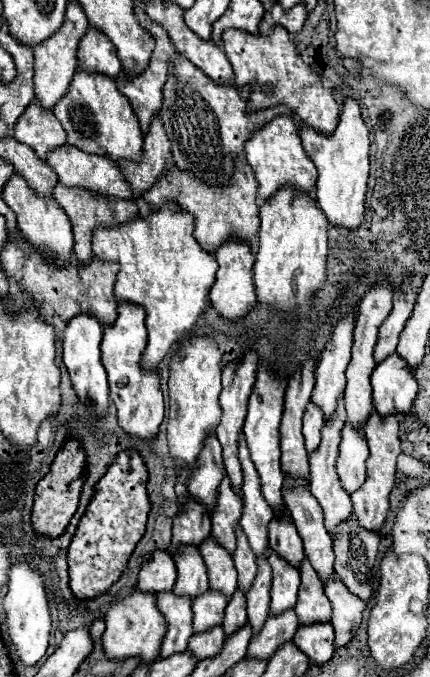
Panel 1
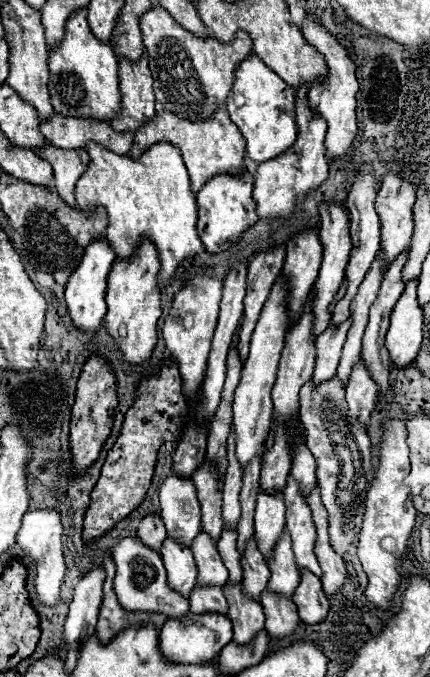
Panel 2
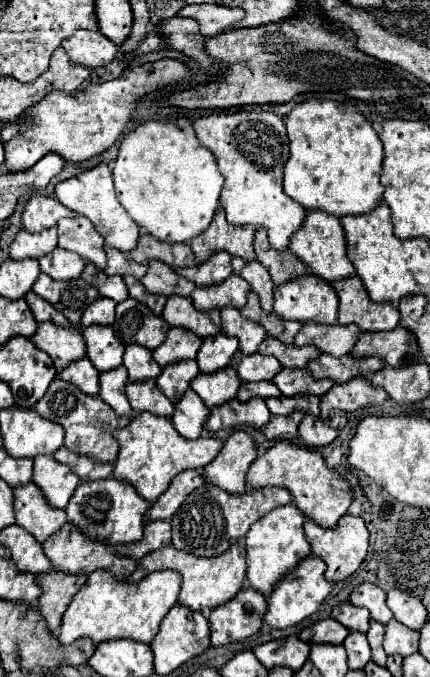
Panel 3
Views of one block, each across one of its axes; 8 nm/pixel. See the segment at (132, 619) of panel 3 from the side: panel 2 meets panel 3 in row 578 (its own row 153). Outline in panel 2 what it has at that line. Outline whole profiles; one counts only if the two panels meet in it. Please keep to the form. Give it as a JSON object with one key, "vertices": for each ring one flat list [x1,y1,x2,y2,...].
{"vertices":[[158,142,154,146,150,146,146,152,142,152,140,158,132,158,132,156,120,156,114,154,110,150,106,150,104,146,98,144,90,144,86,146,86,152,90,156,90,164,86,174,82,174,82,178,76,182,74,188,74,196,78,206,82,206,82,210,90,212,94,206,104,206,108,212,108,230,106,230,106,238,110,240,116,256,120,258,130,258,134,254,134,250,138,248,138,242,142,238,150,238,160,254,160,288,166,288,170,278,174,276,176,266,188,258,194,256,198,252,204,250,198,232,196,232,196,202,194,202,194,192,190,190,188,184,188,170,182,162,180,150,170,144,170,142]]}

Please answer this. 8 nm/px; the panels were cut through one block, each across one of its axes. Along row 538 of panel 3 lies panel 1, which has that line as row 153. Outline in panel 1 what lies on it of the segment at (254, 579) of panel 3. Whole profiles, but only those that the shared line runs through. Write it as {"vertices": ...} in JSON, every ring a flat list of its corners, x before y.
{"vertices":[[282,116,266,126,262,130,256,130,244,146,246,160,252,166,256,180,258,180,258,194,260,198,272,196,276,190,280,190,284,184,292,184,296,190,310,194,316,186,316,168,310,162,308,154,304,152,300,144,300,136,294,124,294,116]]}

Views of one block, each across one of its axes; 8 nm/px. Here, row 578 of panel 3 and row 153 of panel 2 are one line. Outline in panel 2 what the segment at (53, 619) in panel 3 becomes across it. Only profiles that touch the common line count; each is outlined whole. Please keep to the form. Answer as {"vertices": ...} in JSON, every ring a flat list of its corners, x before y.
{"vertices":[[42,146,42,150,34,150,42,160,48,160,54,170,54,186,56,192,70,204,76,206,74,200,74,182,82,176,88,166,86,150,58,150,56,146]]}

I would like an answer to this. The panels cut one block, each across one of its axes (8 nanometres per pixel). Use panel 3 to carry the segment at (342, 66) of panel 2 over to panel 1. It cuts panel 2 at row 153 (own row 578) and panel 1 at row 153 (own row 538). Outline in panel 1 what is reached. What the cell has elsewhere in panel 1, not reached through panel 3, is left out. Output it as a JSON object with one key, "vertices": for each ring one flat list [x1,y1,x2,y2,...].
{"vertices":[[346,98,342,104,338,126,332,134,322,134,306,124,300,128,302,146,316,164,318,182,316,182,316,200,324,210,330,224,338,224,342,228,356,228,364,220,364,196,366,196,366,180,368,180,368,126,362,120,360,106,356,100]]}

